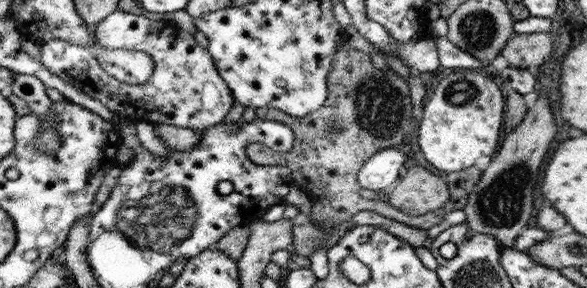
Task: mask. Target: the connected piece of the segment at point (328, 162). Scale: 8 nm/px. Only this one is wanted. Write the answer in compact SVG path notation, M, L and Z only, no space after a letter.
M344 32L342 34L342 44L336 48L336 56L333 57L332 66L330 72L328 72L327 99L318 110L304 117L293 117L272 107L256 109L256 118L285 124L294 131L292 150L286 153L278 152L264 146L264 144L254 142L254 144L248 144L246 147L246 155L250 158L250 161L258 165L286 166L290 169L294 186L302 188L312 200L313 208L309 217L312 224L328 223L329 221L340 224L351 221L360 211L372 211L388 219L404 223L406 226L428 230L439 225L446 216L444 208L428 212L422 216L410 217L398 211L389 202L367 200L359 194L361 189L357 184L356 177L360 168L364 165L364 161L379 150L396 148L404 140L404 136L406 136L406 132L410 130L410 124L412 124L413 110L408 81L393 70L375 68L367 53L354 48L346 50L344 44L346 44L347 39L348 36Z

